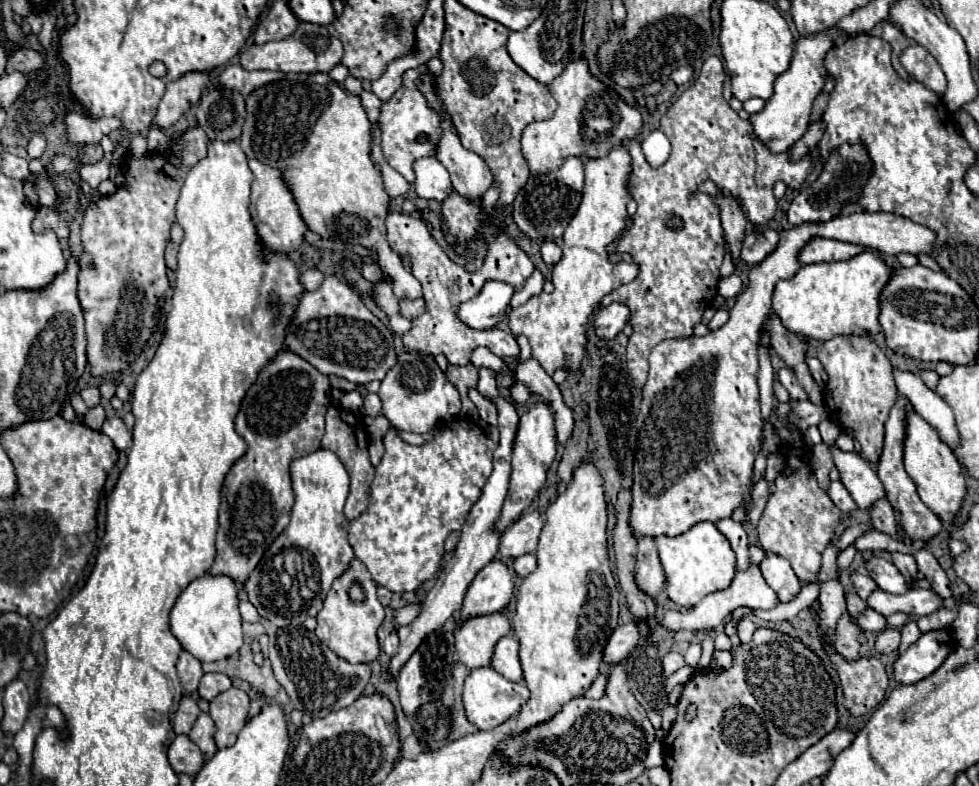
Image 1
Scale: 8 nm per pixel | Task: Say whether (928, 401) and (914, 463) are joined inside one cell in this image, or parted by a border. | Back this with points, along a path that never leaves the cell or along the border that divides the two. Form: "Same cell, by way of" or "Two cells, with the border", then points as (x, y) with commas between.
Two cells, with the border (912, 409), (915, 409), (931, 426), (934, 426), (943, 442), (946, 442), (949, 448), (953, 449)

